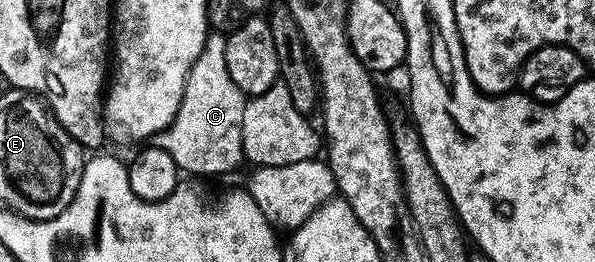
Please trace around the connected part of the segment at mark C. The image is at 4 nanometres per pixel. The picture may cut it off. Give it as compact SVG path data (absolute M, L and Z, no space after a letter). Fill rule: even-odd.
M216 31L206 36L203 51L187 75L179 111L169 128L164 130L165 141L160 142L159 148L167 151L167 155L176 157L178 166L222 169L229 173L237 164L245 161L241 146L241 124L247 98L239 91L239 87L235 87L235 79L231 79L225 39L226 34ZM189 153L205 153L205 157L192 157Z

